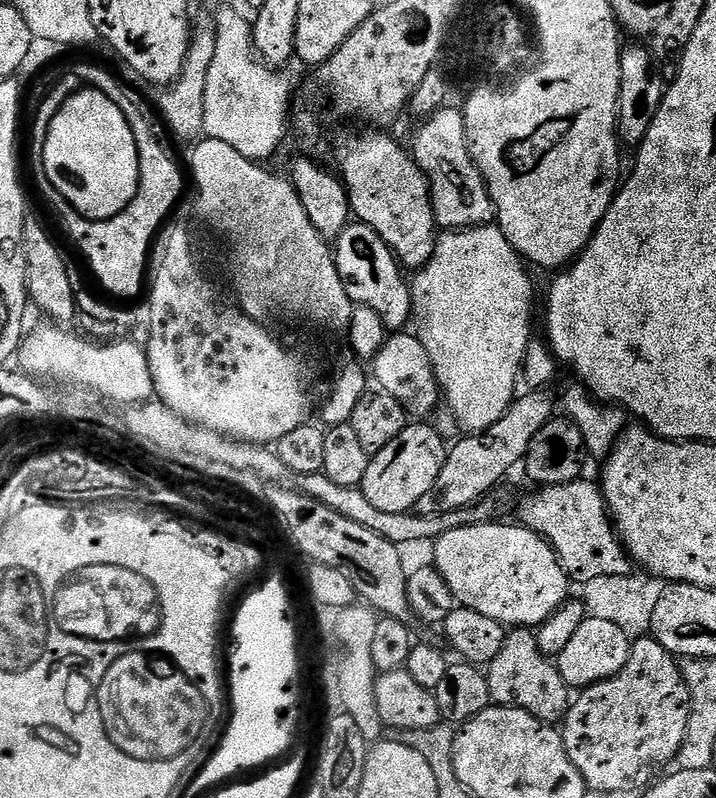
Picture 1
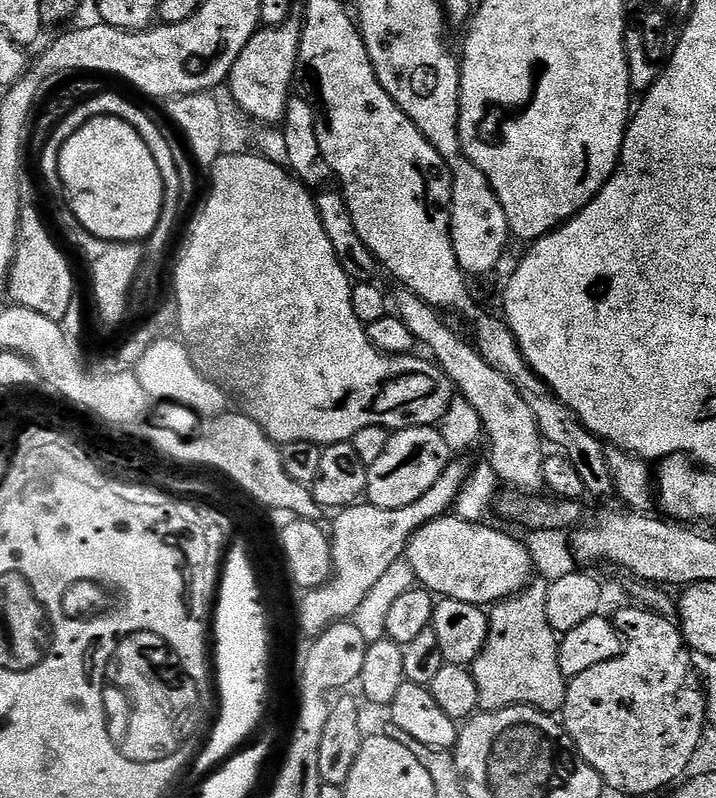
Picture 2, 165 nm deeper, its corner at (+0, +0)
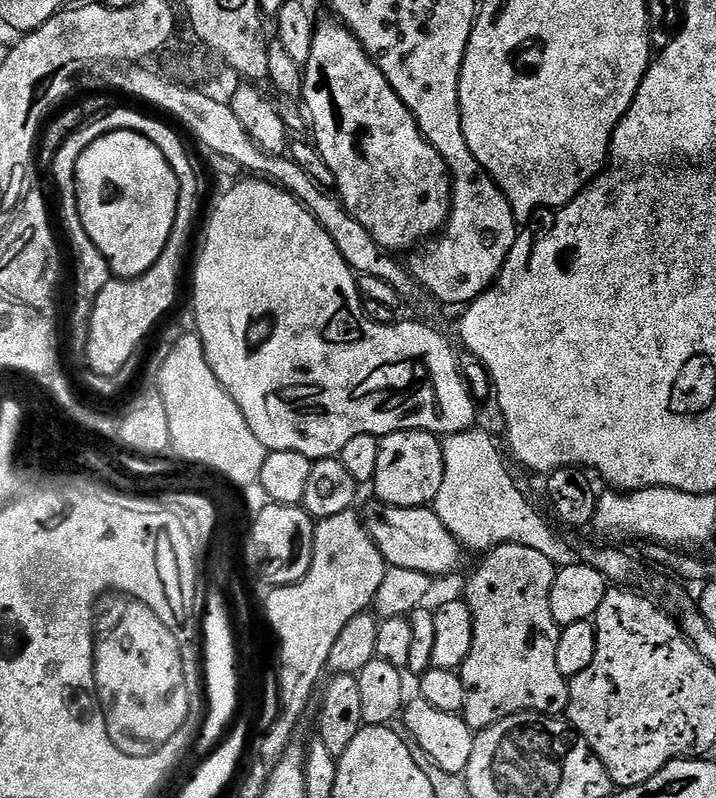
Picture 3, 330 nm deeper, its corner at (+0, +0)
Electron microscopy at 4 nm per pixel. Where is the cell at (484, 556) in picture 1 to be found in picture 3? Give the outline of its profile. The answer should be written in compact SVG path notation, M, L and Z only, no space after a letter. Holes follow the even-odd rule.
M371 502L362 511L364 528L378 546L385 565L418 571L431 578L448 576L460 564L462 545L451 536L431 507L399 508Z

